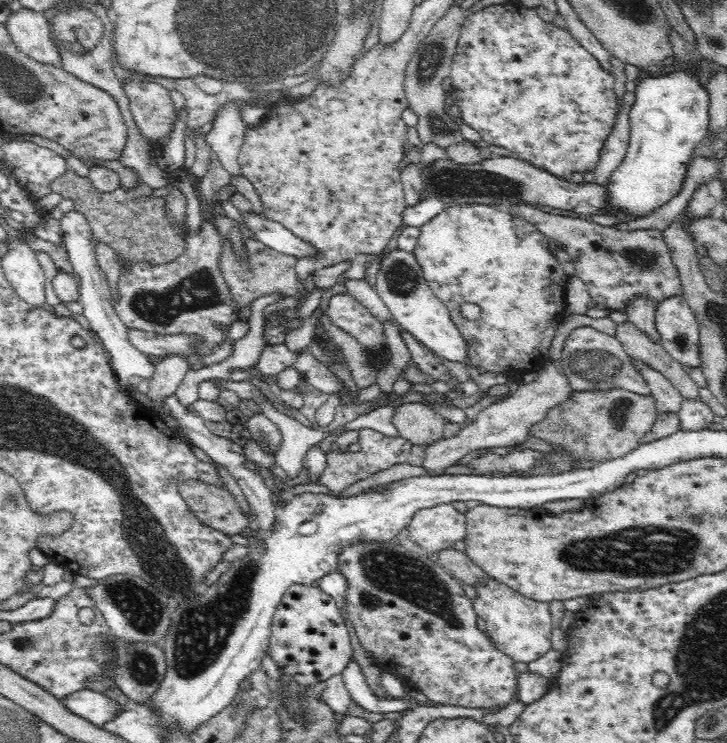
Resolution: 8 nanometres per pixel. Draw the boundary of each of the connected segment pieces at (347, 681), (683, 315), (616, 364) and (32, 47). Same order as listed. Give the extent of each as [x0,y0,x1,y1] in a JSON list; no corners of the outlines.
[[341,659,415,714],[656,298,700,369],[553,326,653,396],[5,9,62,67]]

